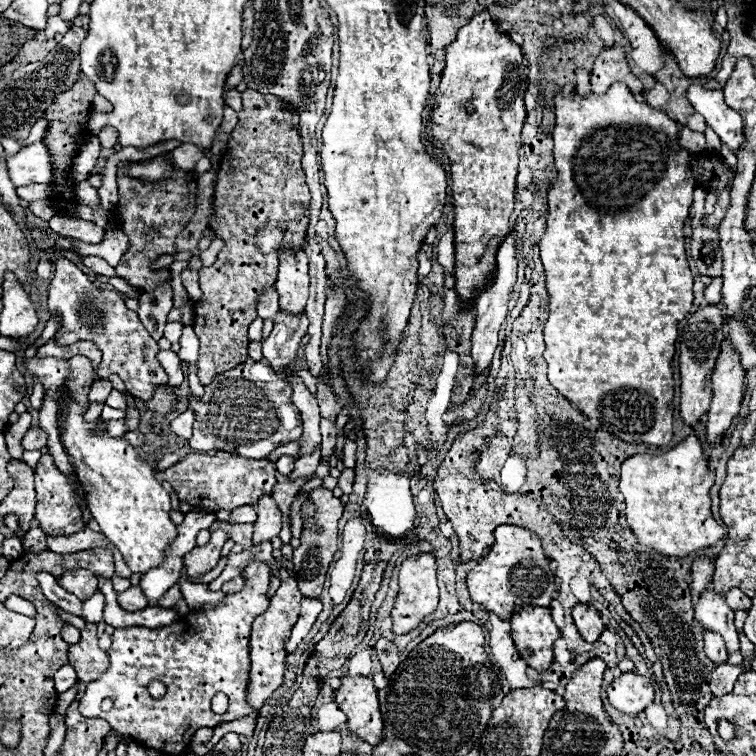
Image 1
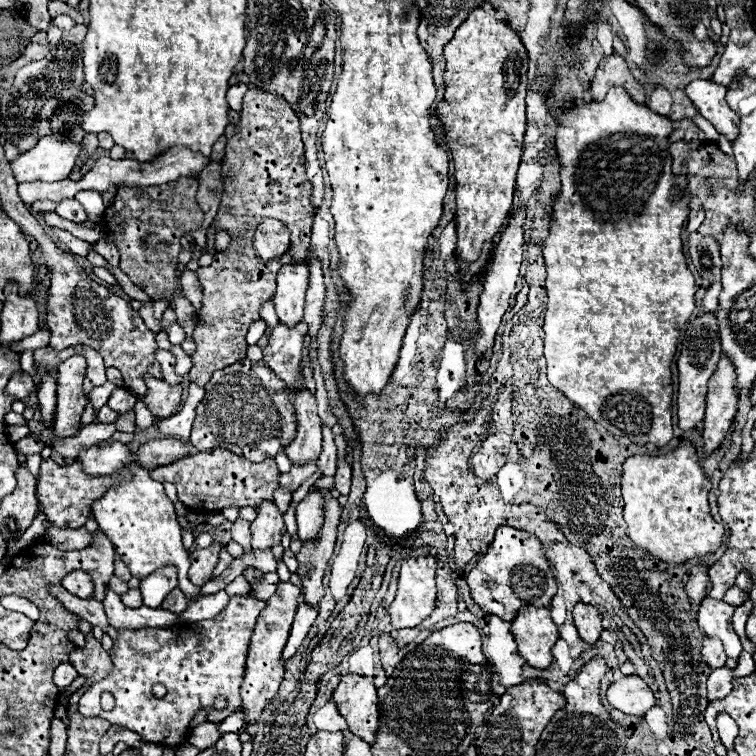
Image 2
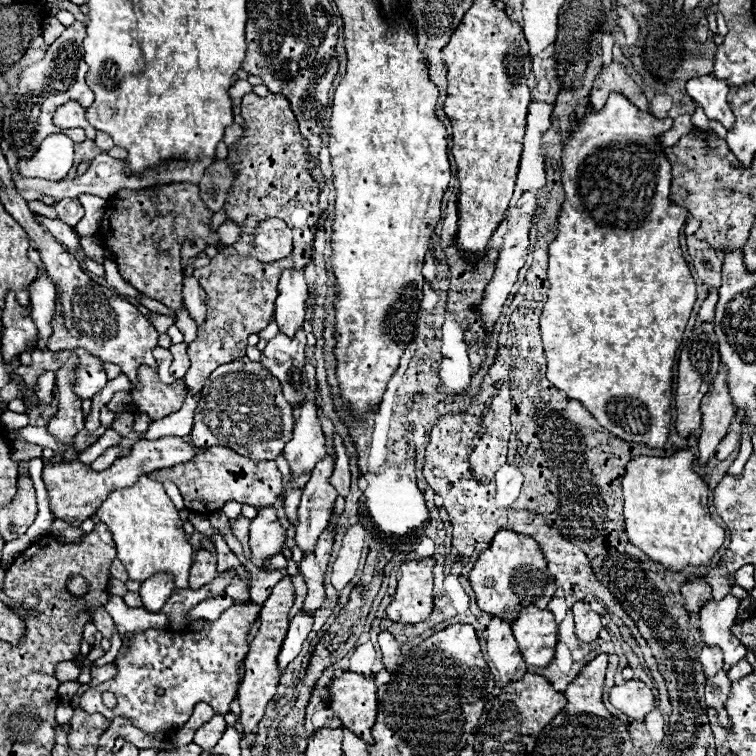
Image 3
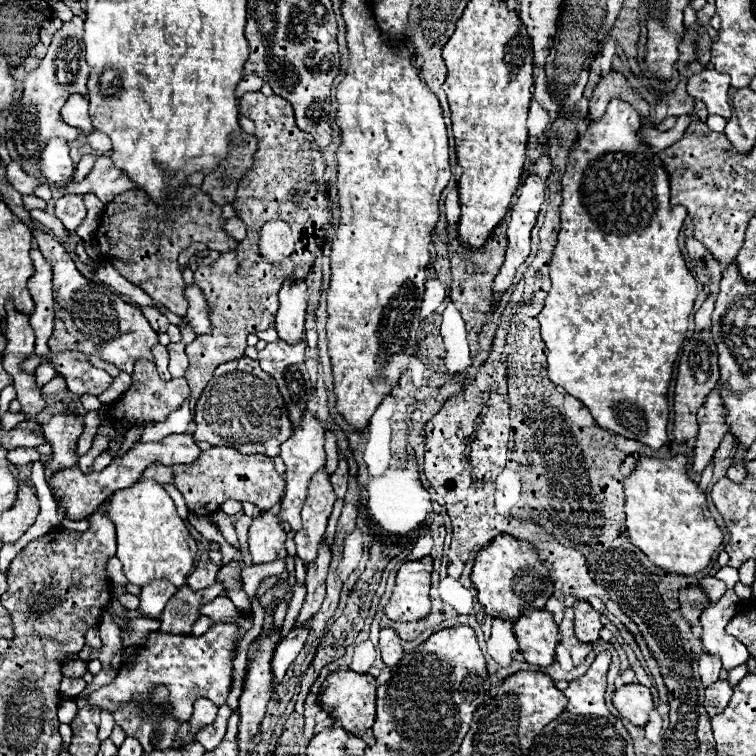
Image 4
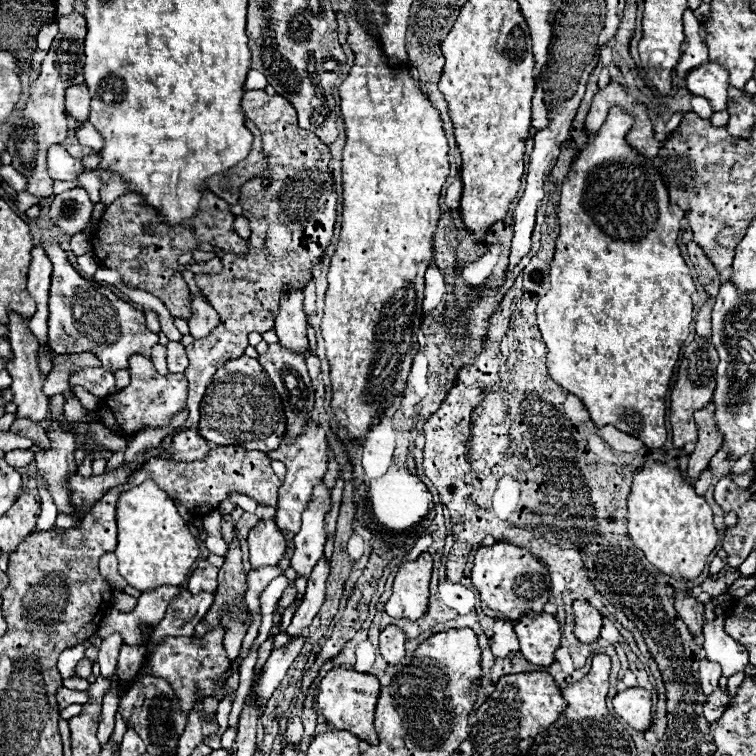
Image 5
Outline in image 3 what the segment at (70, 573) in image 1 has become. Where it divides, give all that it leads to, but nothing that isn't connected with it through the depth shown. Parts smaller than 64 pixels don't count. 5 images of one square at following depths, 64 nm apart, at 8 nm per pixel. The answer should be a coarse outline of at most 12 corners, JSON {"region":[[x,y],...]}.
{"region":[[82,576],[66,582],[66,588],[74,596],[88,592],[88,582]]}

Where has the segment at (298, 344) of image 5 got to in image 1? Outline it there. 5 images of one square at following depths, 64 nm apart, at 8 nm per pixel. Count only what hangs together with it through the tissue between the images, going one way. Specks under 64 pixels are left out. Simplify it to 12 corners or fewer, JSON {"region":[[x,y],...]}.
{"region":[[278,250],[280,310],[296,314],[308,300],[308,256]]}

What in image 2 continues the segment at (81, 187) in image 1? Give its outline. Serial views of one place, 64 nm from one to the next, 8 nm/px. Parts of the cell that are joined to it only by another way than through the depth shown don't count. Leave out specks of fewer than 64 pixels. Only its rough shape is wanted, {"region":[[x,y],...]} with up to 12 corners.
{"region":[[96,191],[78,192],[75,199],[84,206],[88,220],[84,224],[96,226],[106,209]]}

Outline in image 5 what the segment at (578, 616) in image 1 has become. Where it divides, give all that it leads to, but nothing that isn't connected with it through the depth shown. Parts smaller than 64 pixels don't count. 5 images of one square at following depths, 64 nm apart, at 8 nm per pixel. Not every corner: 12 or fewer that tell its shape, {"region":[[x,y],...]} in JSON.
{"region":[[574,602],[574,634],[592,644],[600,638],[602,614],[588,602]]}

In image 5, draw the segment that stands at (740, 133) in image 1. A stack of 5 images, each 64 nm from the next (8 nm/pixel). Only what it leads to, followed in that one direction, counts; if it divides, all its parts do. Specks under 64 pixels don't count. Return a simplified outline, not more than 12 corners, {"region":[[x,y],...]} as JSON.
{"region":[[704,62],[686,74],[692,96],[714,112],[728,106],[728,72]]}

